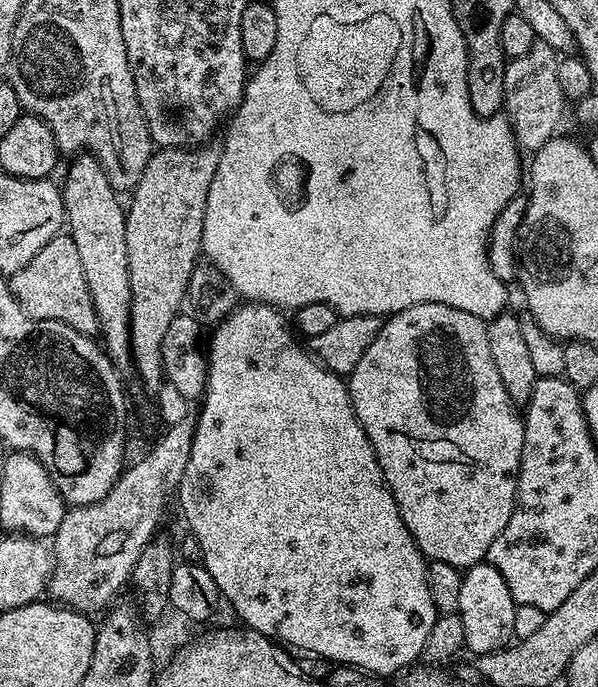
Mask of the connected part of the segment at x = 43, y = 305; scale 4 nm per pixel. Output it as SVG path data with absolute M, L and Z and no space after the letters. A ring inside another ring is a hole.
M61 234L50 238L22 270L11 273L12 297L22 306L27 316L36 320L57 320L78 330L83 336L95 337L98 332L94 302L90 298L90 286L86 286L86 274L82 274L82 258L78 258L78 246L71 236Z

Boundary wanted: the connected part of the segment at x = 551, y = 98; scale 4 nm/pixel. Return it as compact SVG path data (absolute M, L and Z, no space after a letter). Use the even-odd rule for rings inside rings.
M536 41L526 54L511 59L504 69L503 111L512 123L512 133L521 149L535 150L557 135L566 101L559 85L559 53L542 41Z

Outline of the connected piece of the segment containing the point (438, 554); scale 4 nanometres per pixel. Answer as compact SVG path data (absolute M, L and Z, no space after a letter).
M419 304L410 306L401 312L393 312L381 323L378 338L370 342L366 354L354 366L351 376L346 380L350 402L374 454L378 458L378 466L382 470L390 494L394 494L394 502L402 514L402 522L406 522L406 530L420 547L420 553L428 560L450 562L450 566L467 570L481 563L487 557L490 546L494 546L494 538L506 530L506 522L510 522L510 514L516 505L516 483L518 470L522 462L522 442L524 441L524 421L517 405L512 403L510 394L506 394L506 386L502 386L502 378L494 366L494 358L490 358L490 342L488 341L488 325L474 314L466 314L466 310L458 310L445 304Z

